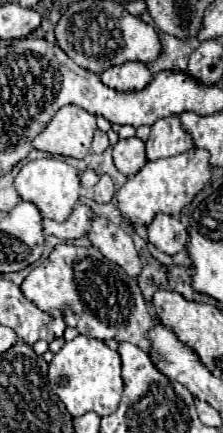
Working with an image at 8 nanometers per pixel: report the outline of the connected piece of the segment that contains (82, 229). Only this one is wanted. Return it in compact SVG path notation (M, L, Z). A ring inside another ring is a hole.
M79 204L79 206L75 206L75 210L71 212L71 216L65 222L53 222L53 220L45 218L43 232L57 236L61 240L75 240L75 238L87 236L89 228L91 228L91 218L93 218L93 212L87 206Z

